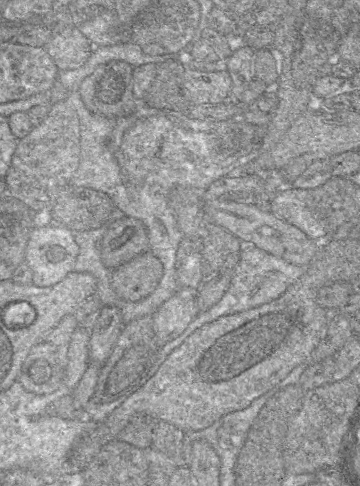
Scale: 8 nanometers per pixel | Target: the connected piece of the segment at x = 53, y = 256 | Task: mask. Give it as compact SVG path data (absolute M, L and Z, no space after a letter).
M52 224L33 227L25 250L24 261L32 272L32 283L52 286L73 270L79 248L72 231Z

